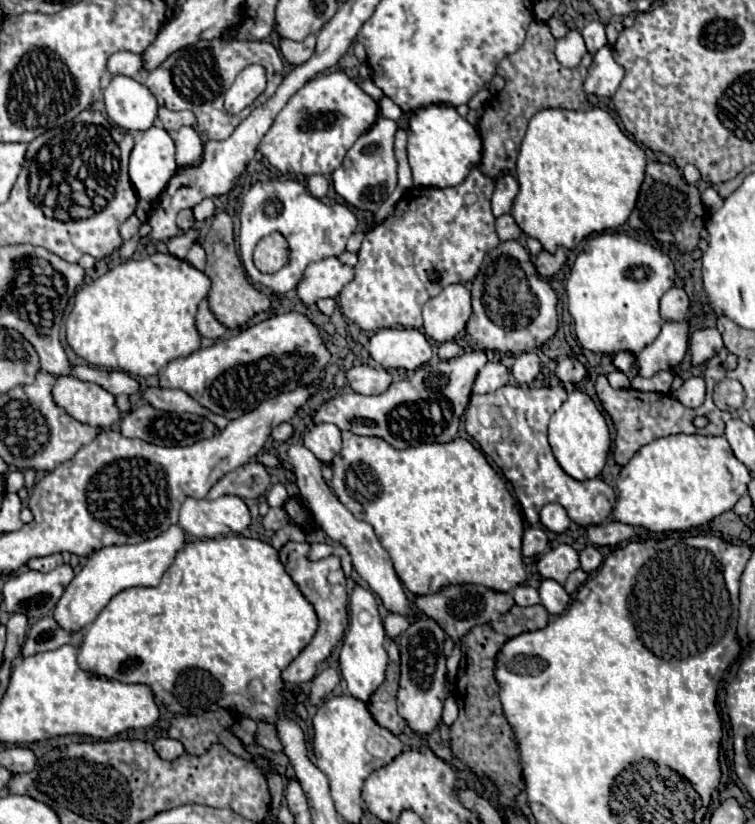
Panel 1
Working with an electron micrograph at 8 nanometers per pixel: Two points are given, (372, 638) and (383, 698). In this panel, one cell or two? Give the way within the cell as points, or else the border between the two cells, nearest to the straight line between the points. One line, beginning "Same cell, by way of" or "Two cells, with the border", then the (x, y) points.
Two cells, with the border (367, 703), (386, 679), (385, 671), (388, 665), (388, 653), (385, 647), (388, 641)

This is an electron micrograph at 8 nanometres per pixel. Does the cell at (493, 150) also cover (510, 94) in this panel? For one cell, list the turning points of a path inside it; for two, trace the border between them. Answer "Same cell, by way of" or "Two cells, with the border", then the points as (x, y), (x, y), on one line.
Same cell, by way of (498, 122)

